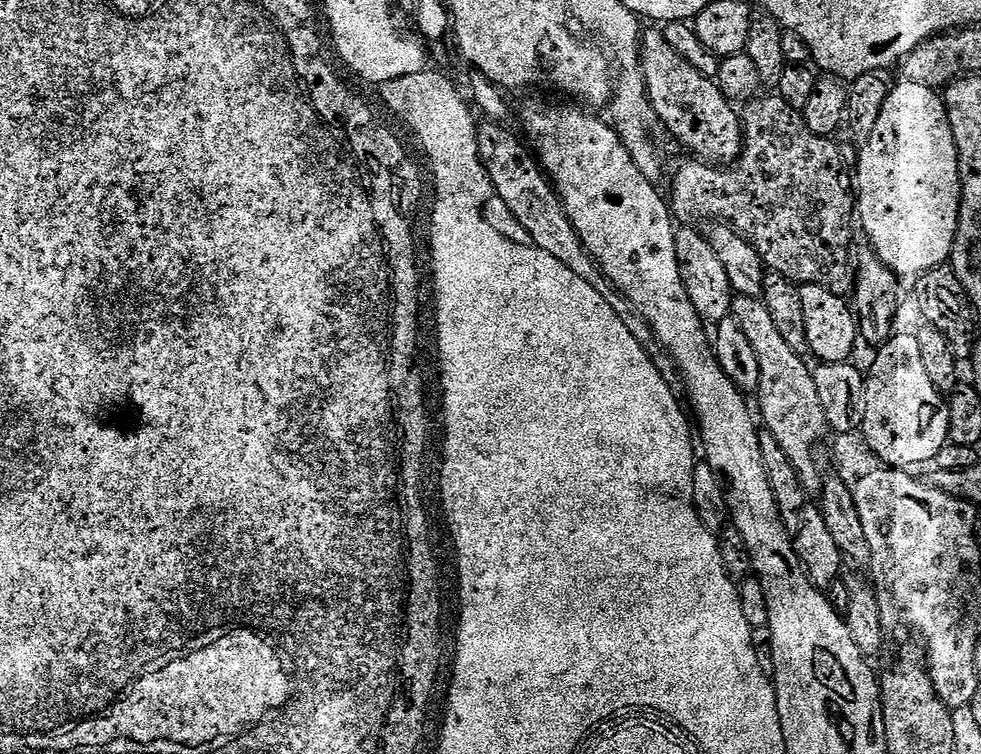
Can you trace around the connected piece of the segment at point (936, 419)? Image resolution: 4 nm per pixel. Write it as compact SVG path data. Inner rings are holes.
M911 331L889 336L885 344L879 345L872 369L867 369L864 389L866 390L866 414L864 415L863 436L870 449L880 459L881 465L901 470L915 469L915 464L928 464L949 443L950 410L948 401L930 382L922 363L922 350L918 338Z

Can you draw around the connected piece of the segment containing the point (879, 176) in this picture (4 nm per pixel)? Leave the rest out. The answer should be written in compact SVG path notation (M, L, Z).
M906 79L899 81L897 88L893 87L889 91L886 102L878 114L878 122L873 126L872 133L863 141L864 149L861 147L858 152L858 159L854 167L854 208L858 213L858 224L864 227L864 232L868 235L871 251L876 253L876 257L887 266L890 271L896 273L897 277L912 276L919 278L932 268L939 268L949 263L949 256L954 246L956 231L959 228L959 206L960 206L960 180L958 150L955 149L954 134L948 121L948 111L944 105L944 97L937 89L927 88L918 82L910 82Z

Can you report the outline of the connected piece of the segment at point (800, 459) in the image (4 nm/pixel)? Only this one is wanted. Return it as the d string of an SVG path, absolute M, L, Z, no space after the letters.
M736 296L730 314L738 322L746 338L750 339L750 346L758 357L758 366L761 367L762 375L756 393L756 408L761 425L785 451L786 458L790 460L799 481L802 482L805 495L810 498L819 497L825 477L816 462L816 448L830 429L822 402L819 401L813 369L810 366L808 368L805 364L807 361L788 347L772 319L769 308L759 297Z

